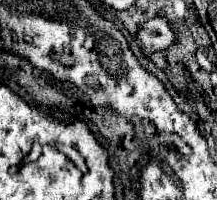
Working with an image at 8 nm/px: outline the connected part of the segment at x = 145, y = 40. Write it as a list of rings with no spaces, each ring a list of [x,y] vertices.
[[[156,16],[139,29],[137,39],[144,55],[149,57],[156,51],[172,47],[176,43],[176,33],[164,17]]]

